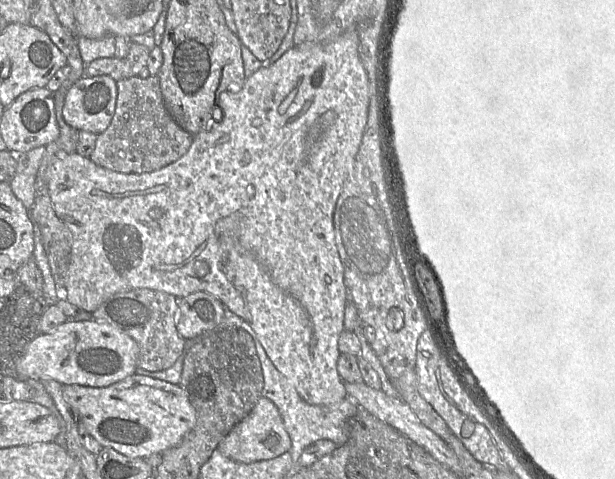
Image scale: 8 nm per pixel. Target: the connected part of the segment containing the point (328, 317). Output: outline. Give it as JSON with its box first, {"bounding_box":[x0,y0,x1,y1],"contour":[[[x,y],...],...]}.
{"bounding_box":[48,30,370,406],"contour":[[[348,30],[331,40],[324,42],[304,42],[299,45],[294,45],[291,49],[287,50],[276,62],[263,65],[250,77],[246,78],[245,83],[240,91],[223,91],[217,100],[217,106],[219,109],[216,109],[216,120],[214,118],[213,112],[213,116],[206,129],[193,135],[193,142],[187,153],[177,161],[170,163],[158,170],[141,174],[120,173],[98,166],[93,163],[89,157],[83,157],[78,153],[67,154],[65,156],[59,157],[48,170],[48,188],[52,206],[57,217],[67,226],[73,237],[70,264],[64,284],[66,289],[66,300],[69,303],[75,305],[79,310],[85,310],[92,313],[112,295],[118,292],[124,292],[132,289],[146,288],[165,292],[177,298],[185,297],[198,291],[208,292],[220,300],[227,310],[239,316],[251,326],[270,361],[273,363],[275,368],[292,383],[293,387],[296,389],[297,393],[303,401],[309,405],[331,406],[347,398],[348,395],[344,386],[345,382],[341,379],[337,371],[337,361],[339,355],[341,354],[338,350],[338,339],[341,332],[344,330],[344,310],[347,302],[347,289],[344,284],[344,268],[340,260],[335,242],[333,214],[343,185],[352,173],[355,157],[358,152],[368,118],[368,108],[370,101],[369,79],[359,57],[358,45],[359,35],[355,30]]]}

